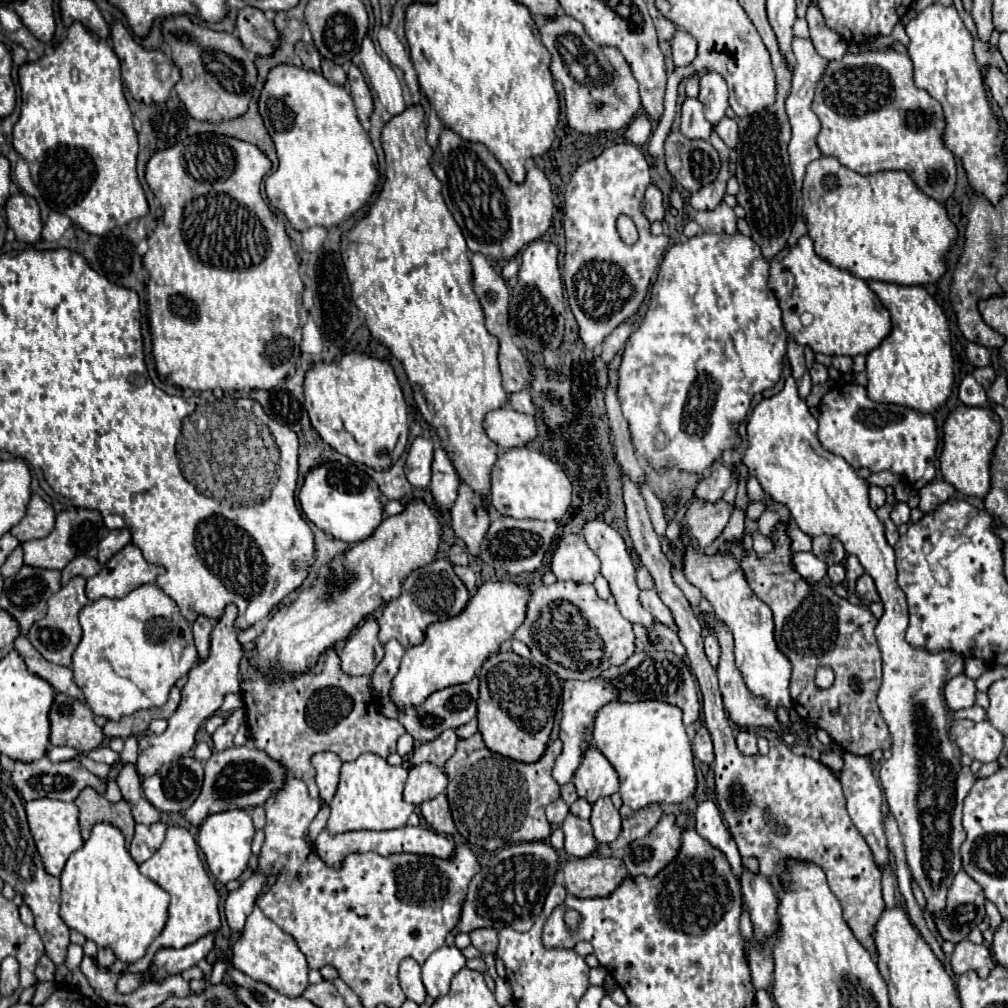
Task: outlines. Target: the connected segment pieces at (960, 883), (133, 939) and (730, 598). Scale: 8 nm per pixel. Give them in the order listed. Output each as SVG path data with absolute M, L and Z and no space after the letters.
M964 870L954 878L952 888L948 890L946 910L936 916L938 930L944 940L960 942L968 936L970 928L980 926L984 912L984 892L976 880L972 880Z
M96 824L82 848L70 854L62 874L62 920L94 940L98 948L110 946L116 958L132 964L140 960L152 940L162 932L168 918L170 896L150 878L142 876L138 864L124 846L124 836L112 824Z
M682 526L682 570L686 578L700 588L700 592L710 600L714 614L732 630L734 634L734 654L736 654L736 666L742 672L742 678L746 686L752 690L754 696L766 698L768 704L776 710L776 716L784 728L794 730L796 734L802 734L800 722L790 724L788 720L788 708L792 706L790 698L790 660L776 648L774 640L774 624L772 624L772 610L752 592L734 552L714 552L704 554L704 550L688 536L688 528Z

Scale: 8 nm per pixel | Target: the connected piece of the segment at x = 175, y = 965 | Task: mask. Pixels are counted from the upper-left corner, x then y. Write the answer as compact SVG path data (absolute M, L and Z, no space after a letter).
M214 932L208 936L202 936L198 942L188 944L180 950L174 948L162 948L154 954L154 964L158 966L156 980L162 980L172 974L180 974L182 970L188 970L190 966L196 966L202 958L208 956L208 952L214 946Z

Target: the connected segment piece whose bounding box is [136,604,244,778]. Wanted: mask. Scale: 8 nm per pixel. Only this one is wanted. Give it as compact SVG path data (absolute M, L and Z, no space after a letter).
M228 604L224 608L224 614L220 616L220 620L214 624L212 630L212 640L210 640L210 652L208 652L208 660L198 660L194 664L194 668L188 672L188 682L182 690L182 700L178 710L168 718L168 728L162 734L144 734L138 742L140 746L140 754L138 754L138 762L136 762L136 770L140 776L152 776L158 772L158 768L166 762L172 762L176 758L180 758L182 754L186 754L192 746L194 746L194 736L198 726L212 716L214 712L218 712L224 696L228 692L238 692L238 674L240 674L240 660L244 656L244 646L238 640L238 628L234 626L234 620L238 616L238 610L234 604Z

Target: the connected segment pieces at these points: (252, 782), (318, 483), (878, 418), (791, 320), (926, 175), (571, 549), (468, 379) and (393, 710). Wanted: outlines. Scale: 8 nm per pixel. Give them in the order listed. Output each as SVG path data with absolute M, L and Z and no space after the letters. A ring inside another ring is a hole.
M232 746L224 752L214 752L212 758L204 766L204 786L198 800L184 812L186 820L200 826L208 814L234 810L234 808L250 808L256 804L264 804L264 800L272 794L272 790L280 788L286 770L268 758L264 752L248 746Z
M324 462L310 468L304 476L304 484L298 492L300 506L308 520L312 520L326 534L344 542L358 542L368 538L382 520L382 502L378 484L354 464Z
M856 382L838 384L828 390L820 402L818 440L836 456L842 456L854 470L868 468L870 472L894 472L904 476L912 488L922 488L934 474L934 458L938 432L932 414L916 412L898 404L878 404L866 396L866 388Z
M802 236L794 246L770 260L768 288L780 302L786 332L800 346L810 346L814 352L826 356L868 354L890 332L890 314L868 288L866 280L822 260L808 236ZM802 314L812 314L812 322L804 324Z
M872 50L866 54L846 52L842 60L828 62L820 84L816 86L812 110L822 124L816 144L824 156L834 156L840 160L840 164L860 174L872 174L878 170L904 170L926 196L932 196L938 202L944 202L954 192L956 160L942 144L942 108L926 90L914 86L912 60L908 54L894 50Z
M566 534L560 538L556 550L552 552L550 570L558 580L592 584L600 572L600 560L580 534Z
M412 104L412 106L406 106L406 110L400 114L400 116L392 116L384 128L382 128L382 148L384 148L384 154L386 154L386 180L382 184L382 190L376 198L376 202L368 208L368 212L364 214L364 218L360 218L354 228L350 228L348 232L342 234L342 242L340 242L340 250L342 250L342 260L344 260L344 268L346 268L346 274L348 274L348 280L350 280L350 286L352 286L352 300L354 304L364 312L364 318L366 318L366 326L370 328L372 336L386 344L390 348L390 352L404 364L404 370L408 374L408 380L412 384L412 390L414 390L414 400L418 404L418 410L422 412L424 420L428 424L432 424L438 432L438 436L442 438L442 448L450 454L452 462L454 462L454 468L458 470L460 478L470 484L476 492L480 492L486 502L488 502L488 488L490 488L490 468L492 464L496 462L498 458L498 446L486 436L484 428L482 428L482 420L486 416L486 412L490 410L496 410L496 408L502 408L508 400L508 394L504 392L502 388L502 376L500 376L500 370L498 370L498 338L494 338L492 334L488 334L486 326L484 326L484 314L482 314L482 308L480 308L480 302L478 302L478 296L474 294L472 290L472 268L470 268L470 260L468 260L468 246L466 246L466 240L460 232L460 226L456 224L454 216L450 214L450 210L446 208L444 204L444 198L440 194L442 190L442 184L440 180L436 180L436 174L432 172L430 168L430 158L432 158L432 148L428 146L426 142L426 122L424 122L424 110L420 104Z
M474 678L468 684L456 684L456 686L436 690L432 696L428 696L428 700L420 708L396 708L396 704L392 704L392 696L388 694L382 700L380 712L388 718L400 720L400 724L406 728L406 732L410 732L414 736L414 740L428 742L428 740L434 740L436 736L440 736L446 728L460 728L470 718L474 718L476 700L478 700L478 680Z

